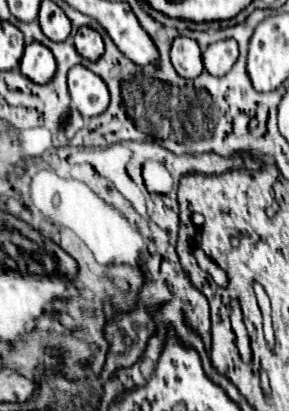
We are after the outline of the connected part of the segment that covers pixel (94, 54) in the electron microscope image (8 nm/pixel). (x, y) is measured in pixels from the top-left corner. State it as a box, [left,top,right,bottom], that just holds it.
[74,26,104,60]

